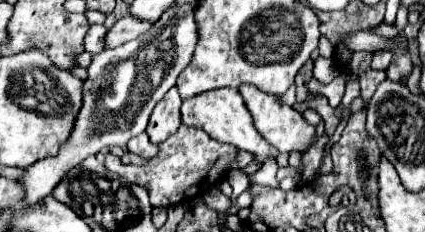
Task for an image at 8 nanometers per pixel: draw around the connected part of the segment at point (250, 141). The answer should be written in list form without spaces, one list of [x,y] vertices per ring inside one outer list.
[[[215,89],[215,91],[201,93],[193,99],[185,99],[181,107],[181,119],[185,125],[203,129],[211,139],[219,143],[229,143],[237,149],[245,149],[253,153],[257,165],[263,165],[267,159],[275,159],[279,155],[279,151],[271,147],[271,143],[267,143],[263,135],[259,135],[259,131],[253,127],[255,123],[251,119],[251,113],[247,111],[245,101],[237,89]]]

